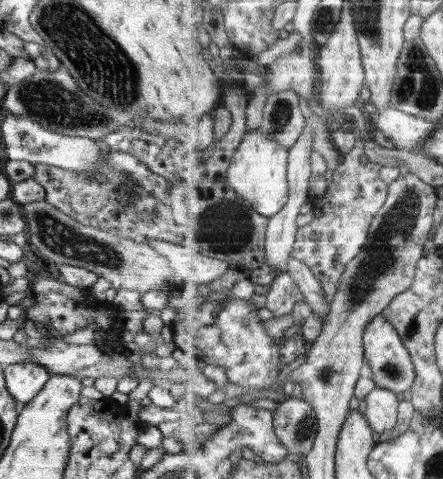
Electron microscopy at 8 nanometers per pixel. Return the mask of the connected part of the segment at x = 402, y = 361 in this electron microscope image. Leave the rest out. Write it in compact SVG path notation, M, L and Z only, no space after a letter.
M384 314L379 315L370 324L366 334L366 345L369 370L377 384L380 384L383 388L390 388L400 394L414 390L419 376L417 364L413 360L414 354L406 345L406 340L403 340L399 329Z

